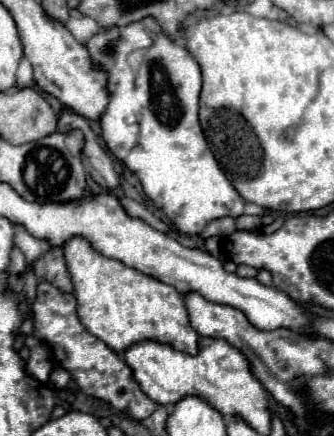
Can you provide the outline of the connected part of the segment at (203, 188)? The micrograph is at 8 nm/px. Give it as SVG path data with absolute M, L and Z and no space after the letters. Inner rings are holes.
M150 17L96 33L86 47L94 63L110 75L110 103L100 119L102 137L108 149L138 175L154 205L186 235L196 235L214 219L240 217L244 199L218 167L198 123L202 75L194 57L168 39Z

